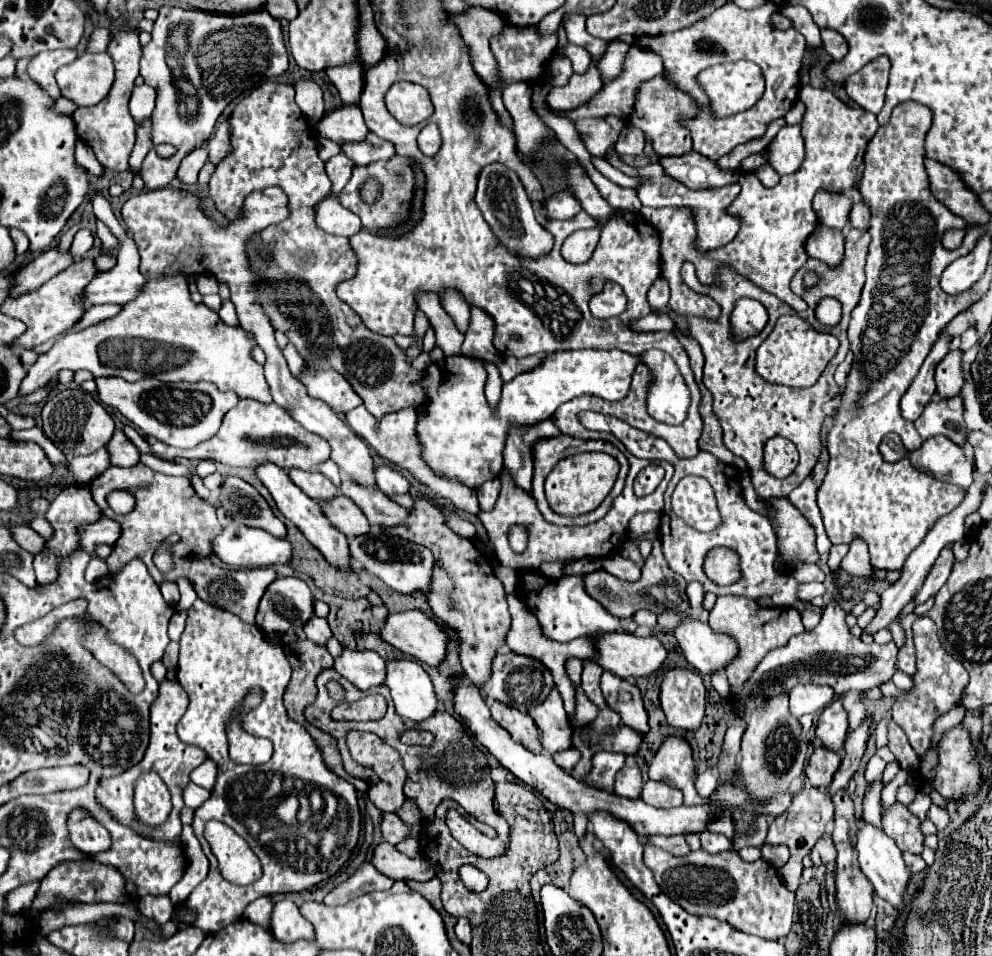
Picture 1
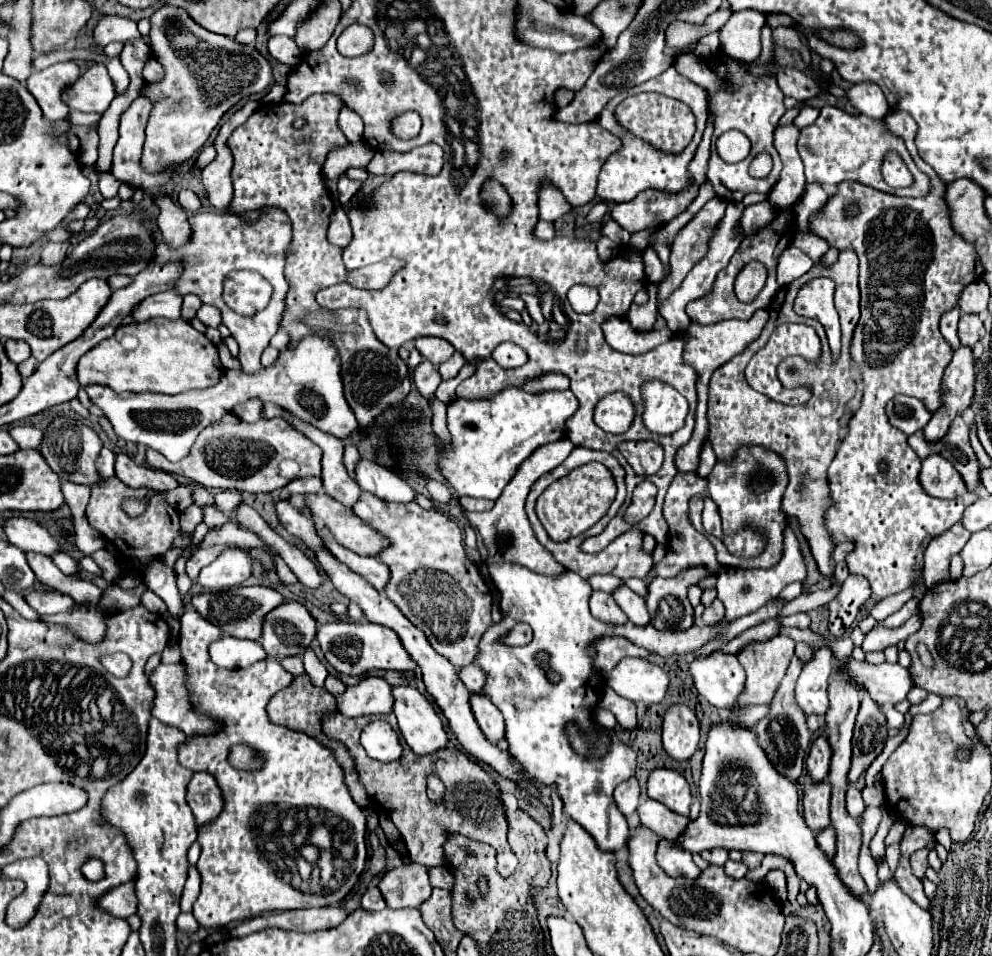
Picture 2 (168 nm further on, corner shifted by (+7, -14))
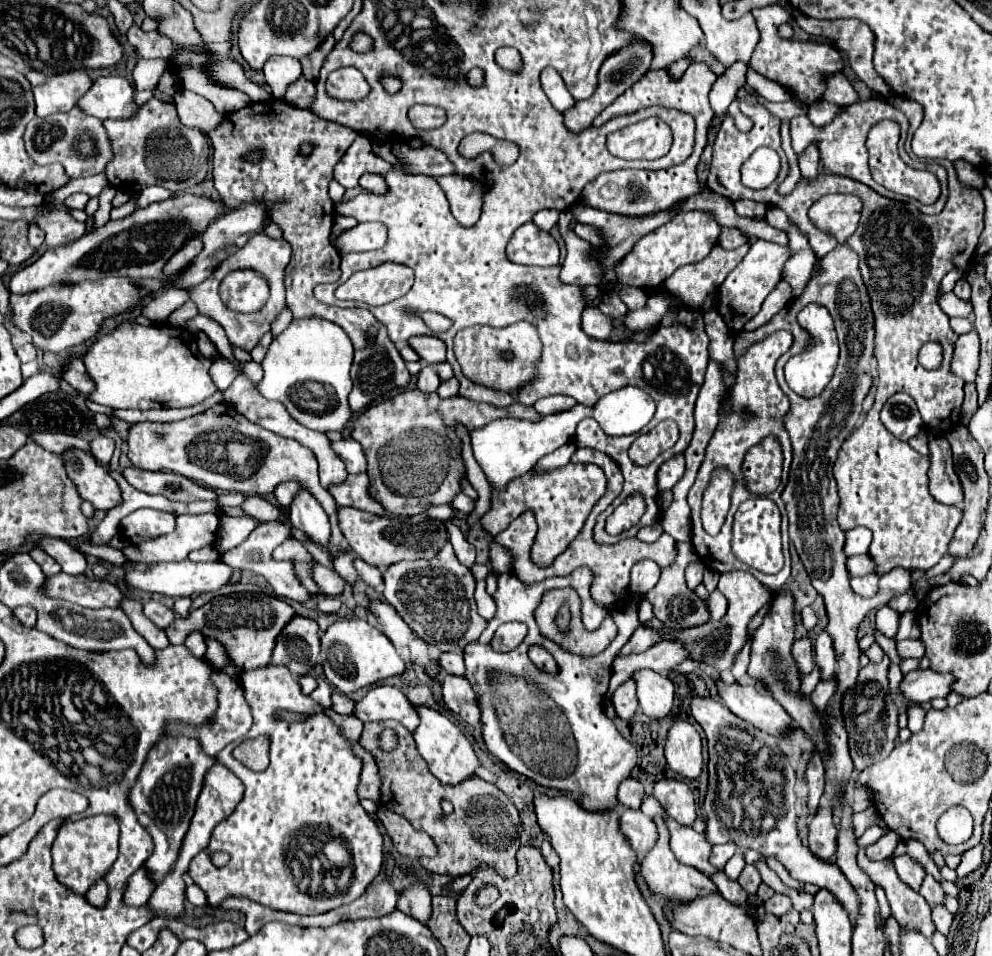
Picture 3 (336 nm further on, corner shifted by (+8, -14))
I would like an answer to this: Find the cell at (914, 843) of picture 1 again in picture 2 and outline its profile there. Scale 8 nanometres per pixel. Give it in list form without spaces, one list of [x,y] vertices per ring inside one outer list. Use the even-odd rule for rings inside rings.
[[[918,849],[918,851],[914,851],[912,855],[910,855],[910,865],[912,865],[912,873],[918,877],[918,879],[922,879],[924,877],[924,871],[926,871],[926,867],[928,867],[928,849]]]

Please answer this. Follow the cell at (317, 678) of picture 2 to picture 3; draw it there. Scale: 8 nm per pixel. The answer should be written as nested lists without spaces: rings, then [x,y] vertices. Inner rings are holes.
[[[317,677],[317,681],[319,681],[319,687],[311,693],[311,697],[313,697],[317,703],[321,703],[325,709],[331,709],[331,707],[333,707],[333,701],[331,701],[333,689],[331,689],[331,685],[329,685],[327,681],[323,681],[323,679],[319,679],[319,677]]]

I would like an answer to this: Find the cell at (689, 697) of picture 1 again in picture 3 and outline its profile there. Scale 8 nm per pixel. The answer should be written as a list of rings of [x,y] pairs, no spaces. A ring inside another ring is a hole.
[[[675,719],[665,743],[669,769],[685,779],[699,779],[703,767],[701,737],[695,727],[683,719]]]

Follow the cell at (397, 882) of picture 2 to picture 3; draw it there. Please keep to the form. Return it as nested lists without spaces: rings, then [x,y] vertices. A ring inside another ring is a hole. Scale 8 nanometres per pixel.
[[[419,879],[413,887],[405,889],[399,897],[399,911],[415,917],[421,923],[427,923],[431,917],[431,895],[425,883]]]

